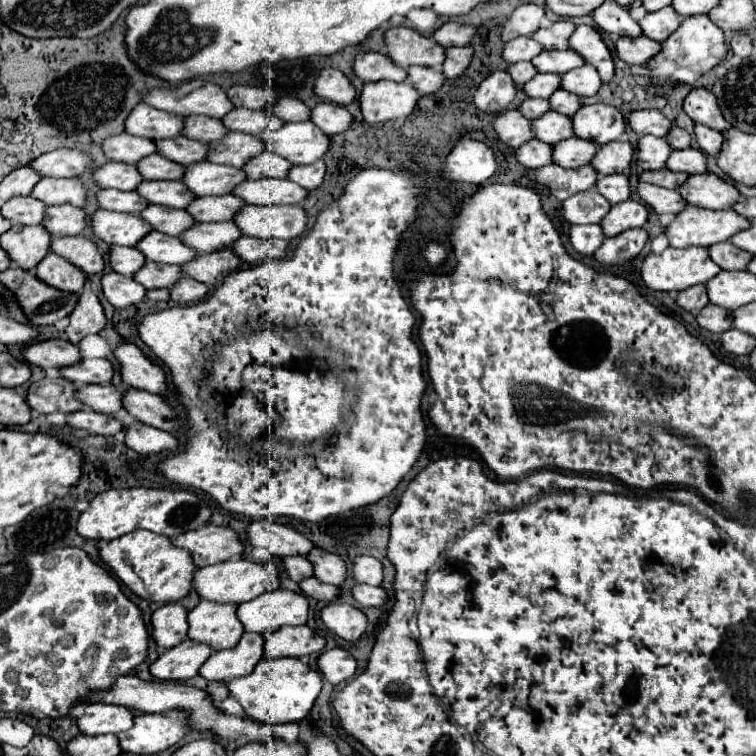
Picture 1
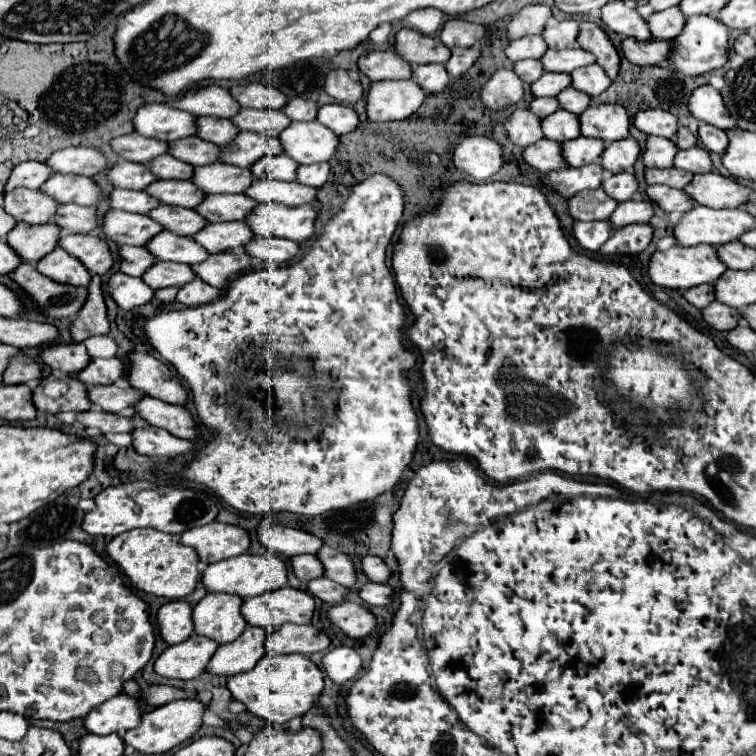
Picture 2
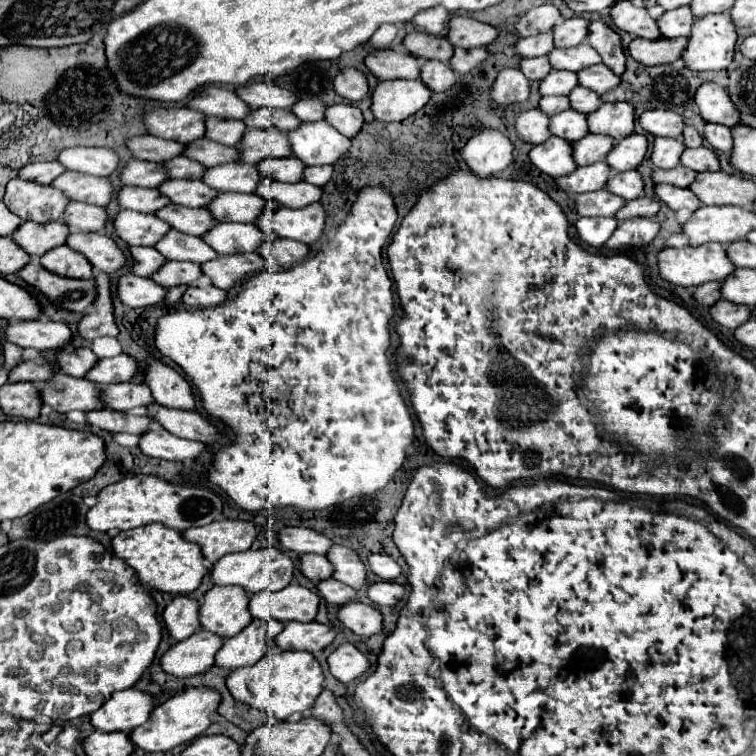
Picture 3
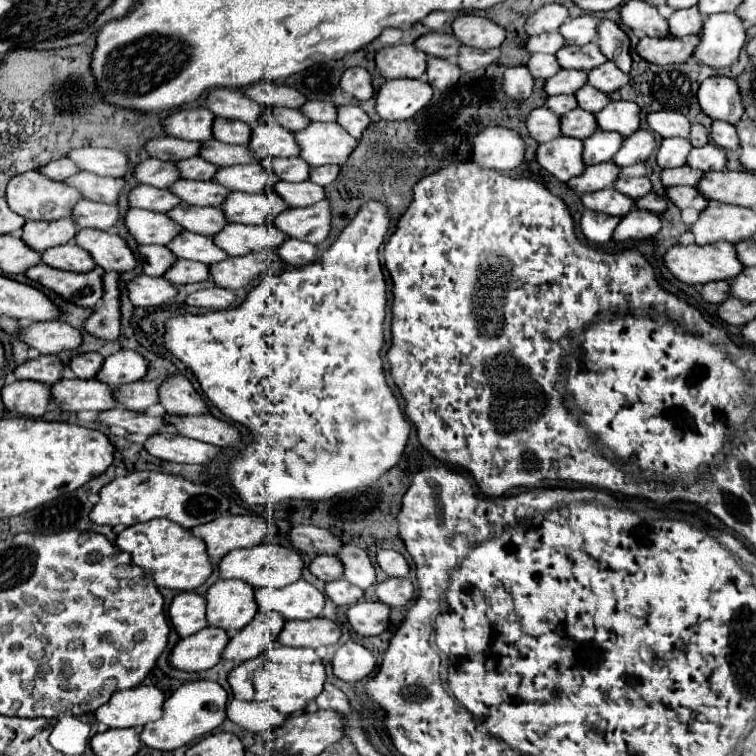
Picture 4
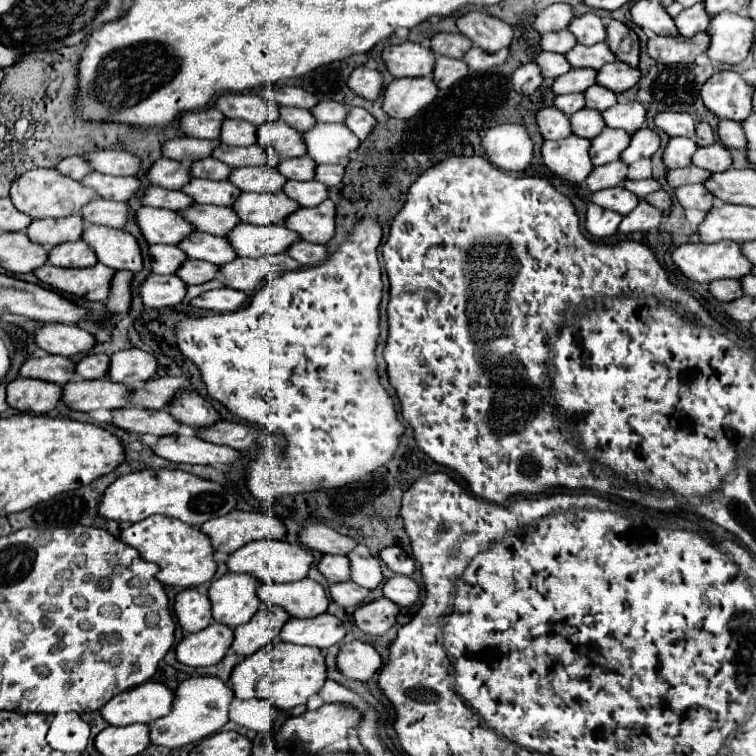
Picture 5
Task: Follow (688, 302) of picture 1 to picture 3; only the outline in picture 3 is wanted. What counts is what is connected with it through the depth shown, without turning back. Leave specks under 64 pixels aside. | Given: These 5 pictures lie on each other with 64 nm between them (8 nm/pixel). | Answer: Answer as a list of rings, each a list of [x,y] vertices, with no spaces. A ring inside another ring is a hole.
[[[708,282],[696,288],[696,292],[692,294],[694,300],[702,306],[712,306],[716,304],[716,300],[720,300],[720,282]]]

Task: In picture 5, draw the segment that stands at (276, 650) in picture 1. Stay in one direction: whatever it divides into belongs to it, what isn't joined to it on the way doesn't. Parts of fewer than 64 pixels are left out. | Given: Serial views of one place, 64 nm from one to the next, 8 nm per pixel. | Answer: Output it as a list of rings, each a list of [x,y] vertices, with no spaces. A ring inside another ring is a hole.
[[[324,612],[312,620],[290,618],[280,632],[280,640],[290,642],[290,644],[330,648],[338,644],[344,638],[344,634],[346,632],[344,632],[342,622],[336,616]]]

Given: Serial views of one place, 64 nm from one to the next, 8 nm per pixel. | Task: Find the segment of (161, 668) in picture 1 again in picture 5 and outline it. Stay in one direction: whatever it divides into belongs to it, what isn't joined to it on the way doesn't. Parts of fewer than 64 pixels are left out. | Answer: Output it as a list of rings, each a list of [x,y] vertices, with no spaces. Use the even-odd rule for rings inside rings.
[[[214,622],[196,634],[186,634],[176,646],[176,660],[192,668],[218,664],[230,650],[232,636],[230,628]]]

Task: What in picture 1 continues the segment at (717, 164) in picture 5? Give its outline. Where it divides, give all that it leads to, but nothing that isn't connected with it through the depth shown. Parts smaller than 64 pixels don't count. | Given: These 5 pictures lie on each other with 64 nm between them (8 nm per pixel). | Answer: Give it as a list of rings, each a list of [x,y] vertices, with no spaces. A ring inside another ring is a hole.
[[[684,148],[674,150],[666,162],[666,168],[672,172],[686,172],[686,174],[702,174],[706,172],[706,156],[698,148]]]

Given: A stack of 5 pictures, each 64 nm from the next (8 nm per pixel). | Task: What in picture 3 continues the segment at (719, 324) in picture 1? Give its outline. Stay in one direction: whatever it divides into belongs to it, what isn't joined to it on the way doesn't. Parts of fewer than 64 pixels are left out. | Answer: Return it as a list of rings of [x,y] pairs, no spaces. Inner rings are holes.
[[[718,300],[712,308],[710,308],[710,316],[714,322],[718,322],[724,328],[738,328],[740,324],[744,324],[750,316],[748,316],[748,308],[738,306],[738,304],[728,304],[726,300]]]

